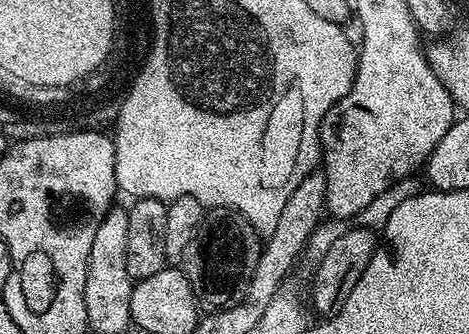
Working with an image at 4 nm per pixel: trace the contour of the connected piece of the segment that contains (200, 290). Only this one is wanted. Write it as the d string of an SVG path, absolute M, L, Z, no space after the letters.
M232 208L207 211L202 217L196 238L192 238L180 261L181 271L185 272L192 286L199 309L209 314L239 304L248 290L248 282L252 282L261 252L259 233L240 213Z

